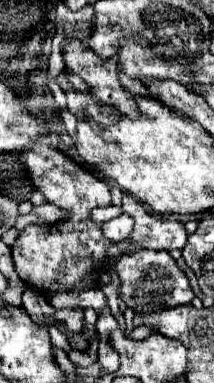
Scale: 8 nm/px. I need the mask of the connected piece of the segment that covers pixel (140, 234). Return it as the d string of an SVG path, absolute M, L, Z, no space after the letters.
M126 196L122 200L122 210L124 210L124 214L130 214L134 218L134 230L132 230L134 238L130 234L128 240L136 240L150 250L170 252L170 250L184 248L184 244L188 240L188 232L184 230L182 222L150 214L144 208L144 204L132 196Z

